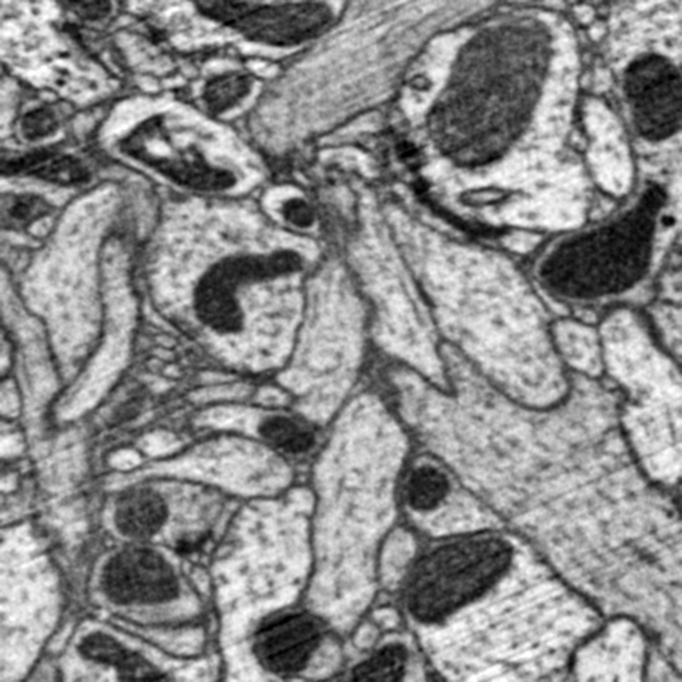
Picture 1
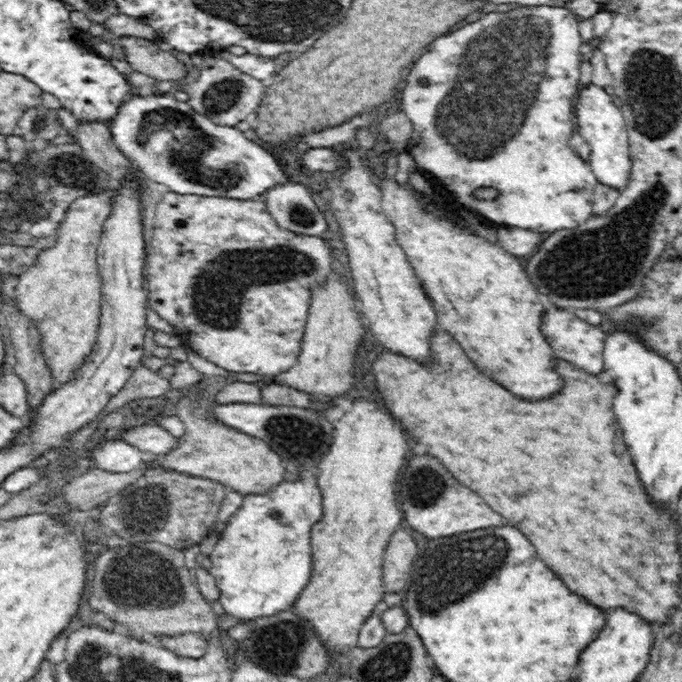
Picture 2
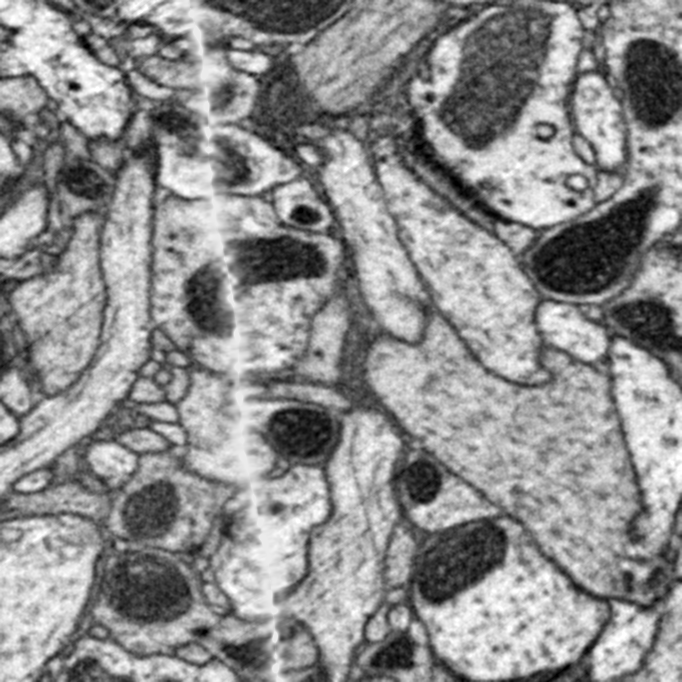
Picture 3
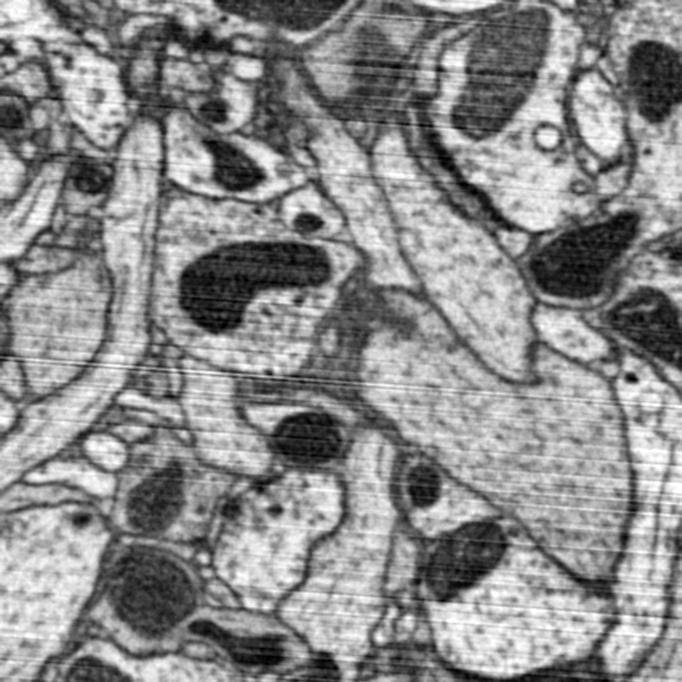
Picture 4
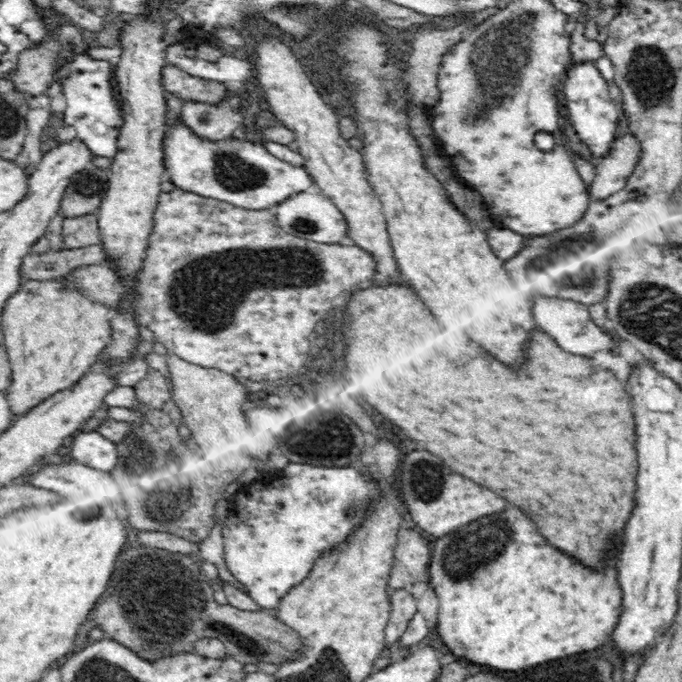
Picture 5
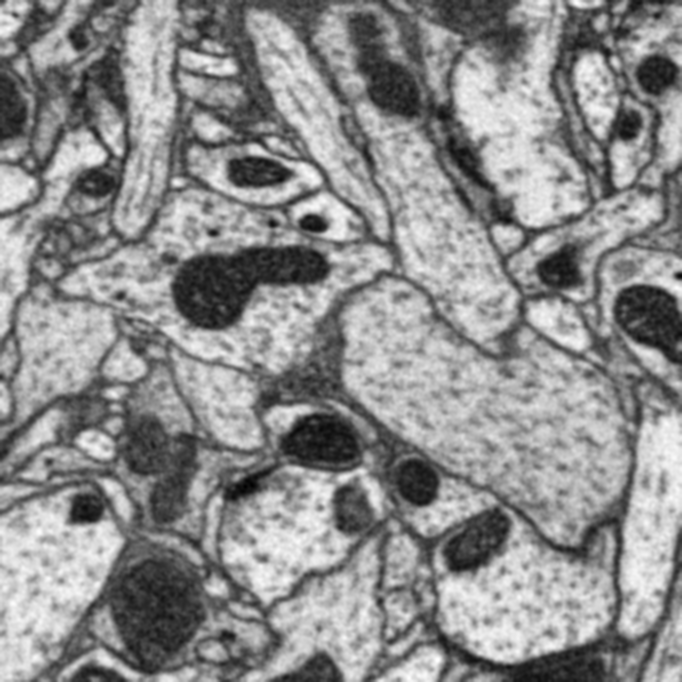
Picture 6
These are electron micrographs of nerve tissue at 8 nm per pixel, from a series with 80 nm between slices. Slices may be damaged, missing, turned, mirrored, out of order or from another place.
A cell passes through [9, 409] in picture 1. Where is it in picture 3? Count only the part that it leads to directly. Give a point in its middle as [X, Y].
[16, 393]

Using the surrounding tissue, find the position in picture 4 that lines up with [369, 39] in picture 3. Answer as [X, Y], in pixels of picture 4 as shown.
[370, 44]

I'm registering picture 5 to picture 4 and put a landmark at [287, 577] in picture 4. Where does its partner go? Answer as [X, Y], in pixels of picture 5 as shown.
[293, 574]

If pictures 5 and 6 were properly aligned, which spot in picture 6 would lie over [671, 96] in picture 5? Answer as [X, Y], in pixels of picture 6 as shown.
[677, 93]

